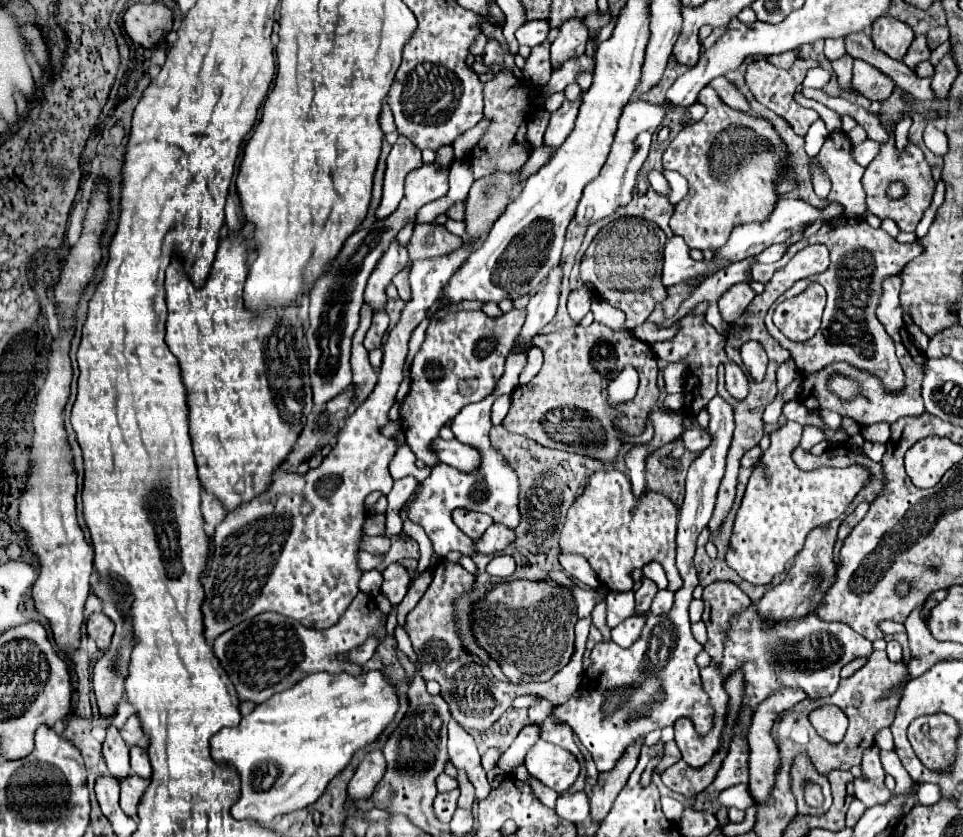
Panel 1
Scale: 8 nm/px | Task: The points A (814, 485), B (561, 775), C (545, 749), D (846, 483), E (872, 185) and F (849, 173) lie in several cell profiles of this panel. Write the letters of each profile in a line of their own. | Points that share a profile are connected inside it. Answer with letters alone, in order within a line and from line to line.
A D
B C
E
F

